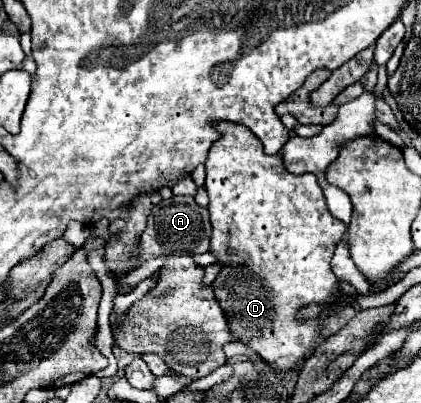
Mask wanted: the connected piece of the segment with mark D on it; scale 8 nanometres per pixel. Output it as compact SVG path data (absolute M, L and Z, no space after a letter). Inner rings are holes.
M217 122L217 130L221 132L221 138L211 146L205 162L205 188L209 192L207 210L211 214L213 226L209 252L223 262L223 270L217 274L211 288L215 300L227 316L233 340L249 346L279 372L289 372L315 352L321 330L339 310L339 280L331 270L331 258L347 226L329 214L323 190L313 174L287 172L283 158L279 154L267 156L255 134L241 124ZM309 304L319 304L323 310L317 318L299 320L299 310L307 308Z

